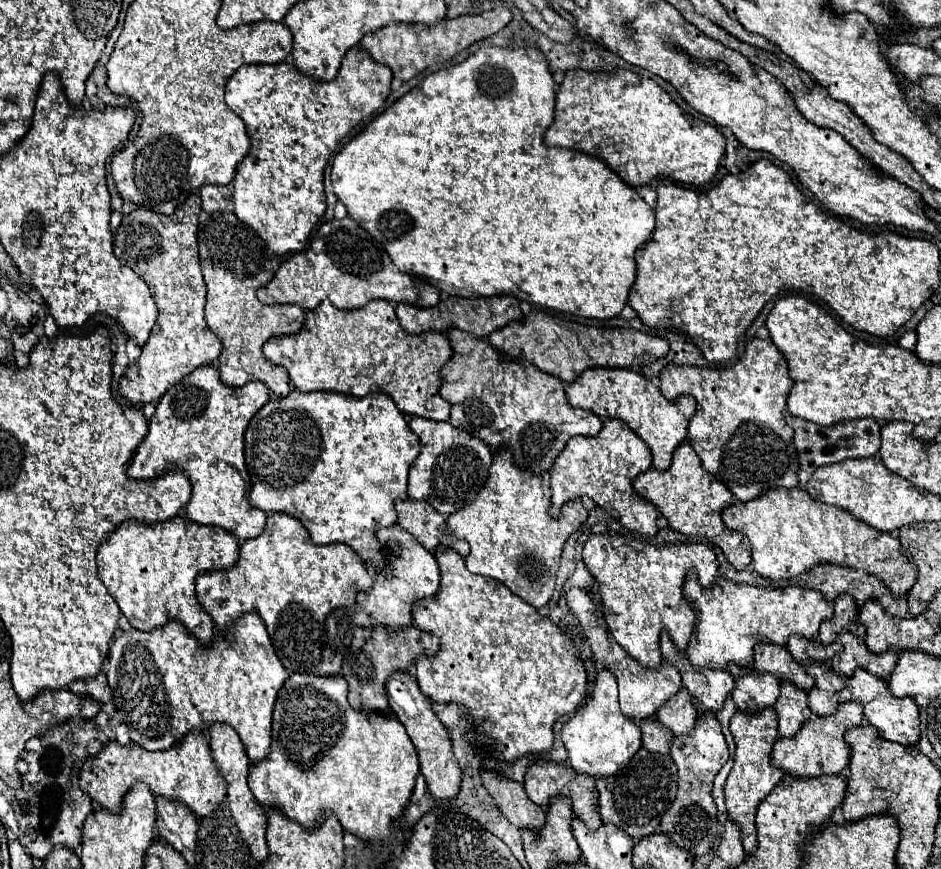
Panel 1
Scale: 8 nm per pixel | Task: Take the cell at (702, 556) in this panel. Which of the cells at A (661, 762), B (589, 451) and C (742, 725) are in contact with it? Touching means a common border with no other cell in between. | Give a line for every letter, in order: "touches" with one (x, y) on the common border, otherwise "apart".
A: apart
B: touches (642, 537)
C: apart

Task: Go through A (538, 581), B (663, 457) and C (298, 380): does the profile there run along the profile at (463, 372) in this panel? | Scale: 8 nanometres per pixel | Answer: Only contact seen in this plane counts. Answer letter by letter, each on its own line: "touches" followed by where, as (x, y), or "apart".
A: touches (516, 463)
B: touches (577, 406)
C: touches (442, 377)

